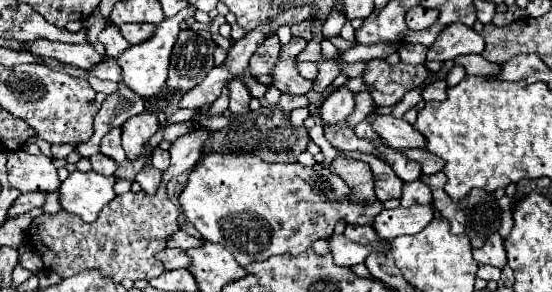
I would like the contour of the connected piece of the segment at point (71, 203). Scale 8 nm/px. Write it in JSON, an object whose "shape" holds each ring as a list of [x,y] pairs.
{"shape":[[[93,170],[69,174],[59,188],[63,210],[81,216],[83,222],[97,220],[101,208],[117,196],[113,190],[115,180],[115,176],[101,176]]]}

